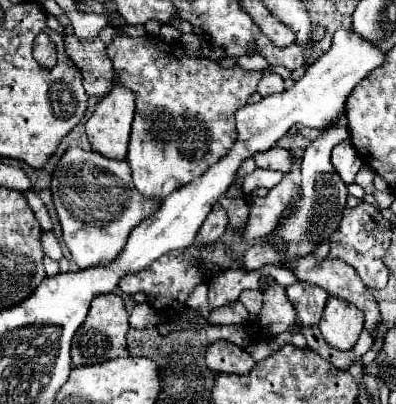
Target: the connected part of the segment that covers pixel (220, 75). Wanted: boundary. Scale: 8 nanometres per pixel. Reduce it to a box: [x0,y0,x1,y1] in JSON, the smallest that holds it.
[107,36,261,202]

